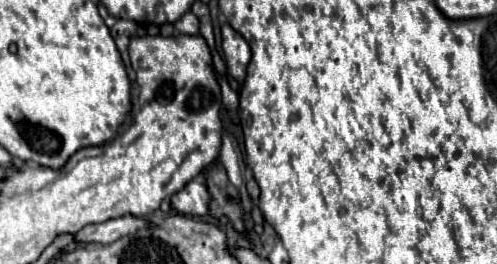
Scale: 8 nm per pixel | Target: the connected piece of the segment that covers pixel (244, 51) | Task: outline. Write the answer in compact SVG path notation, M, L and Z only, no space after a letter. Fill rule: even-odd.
M223 25L223 53L225 53L225 63L229 69L229 75L235 77L239 83L245 79L245 69L251 59L251 49L247 41L231 29L231 25Z

